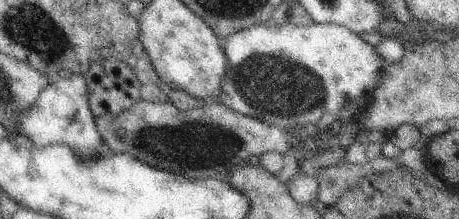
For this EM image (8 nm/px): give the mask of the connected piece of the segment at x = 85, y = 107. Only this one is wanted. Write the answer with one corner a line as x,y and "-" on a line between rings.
76,73
70,78
52,77
48,86
40,93
35,105
19,117
19,134
31,138
32,148
66,143
74,147
83,159
104,153
106,148
89,105
85,73

